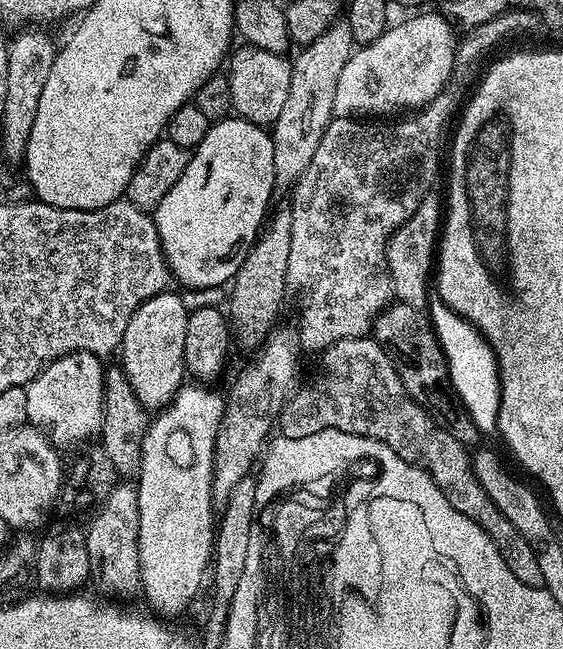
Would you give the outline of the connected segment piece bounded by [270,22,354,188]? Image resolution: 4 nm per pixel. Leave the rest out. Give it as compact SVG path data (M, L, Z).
M346 22L330 25L320 38L303 45L292 60L290 94L282 105L276 123L271 125L274 142L274 170L277 187L291 187L305 172L311 158L322 142L322 134L334 118L334 90L338 90L338 78L354 51L350 26Z

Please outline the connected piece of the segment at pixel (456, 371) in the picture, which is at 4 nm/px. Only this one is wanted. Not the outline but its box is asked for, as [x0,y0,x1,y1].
[427,291,500,435]

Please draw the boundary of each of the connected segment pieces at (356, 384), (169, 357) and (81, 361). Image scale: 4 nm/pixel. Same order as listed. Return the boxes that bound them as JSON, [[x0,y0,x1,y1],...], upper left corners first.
[[279,335,544,588],[118,292,190,410],[26,352,104,445]]

